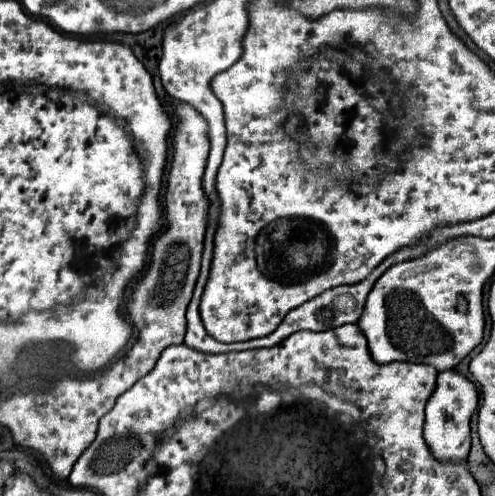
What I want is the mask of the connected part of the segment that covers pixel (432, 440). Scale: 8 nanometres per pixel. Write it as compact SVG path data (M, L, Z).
M444 370L438 374L436 388L426 402L424 440L430 446L434 458L440 460L466 460L470 452L470 418L478 406L476 386L456 370Z

